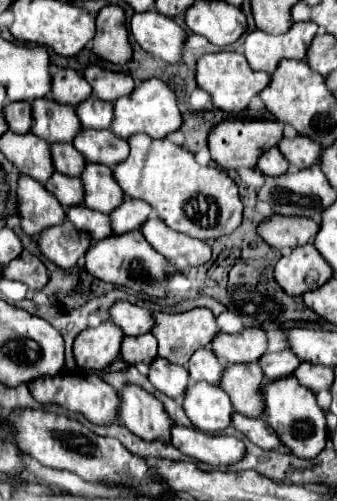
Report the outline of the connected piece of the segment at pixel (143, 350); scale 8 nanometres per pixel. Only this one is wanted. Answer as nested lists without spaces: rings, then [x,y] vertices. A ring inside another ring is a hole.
[[[143,334],[137,338],[125,336],[123,340],[123,348],[121,348],[121,358],[135,366],[139,362],[151,364],[157,358],[157,340],[153,334]]]

